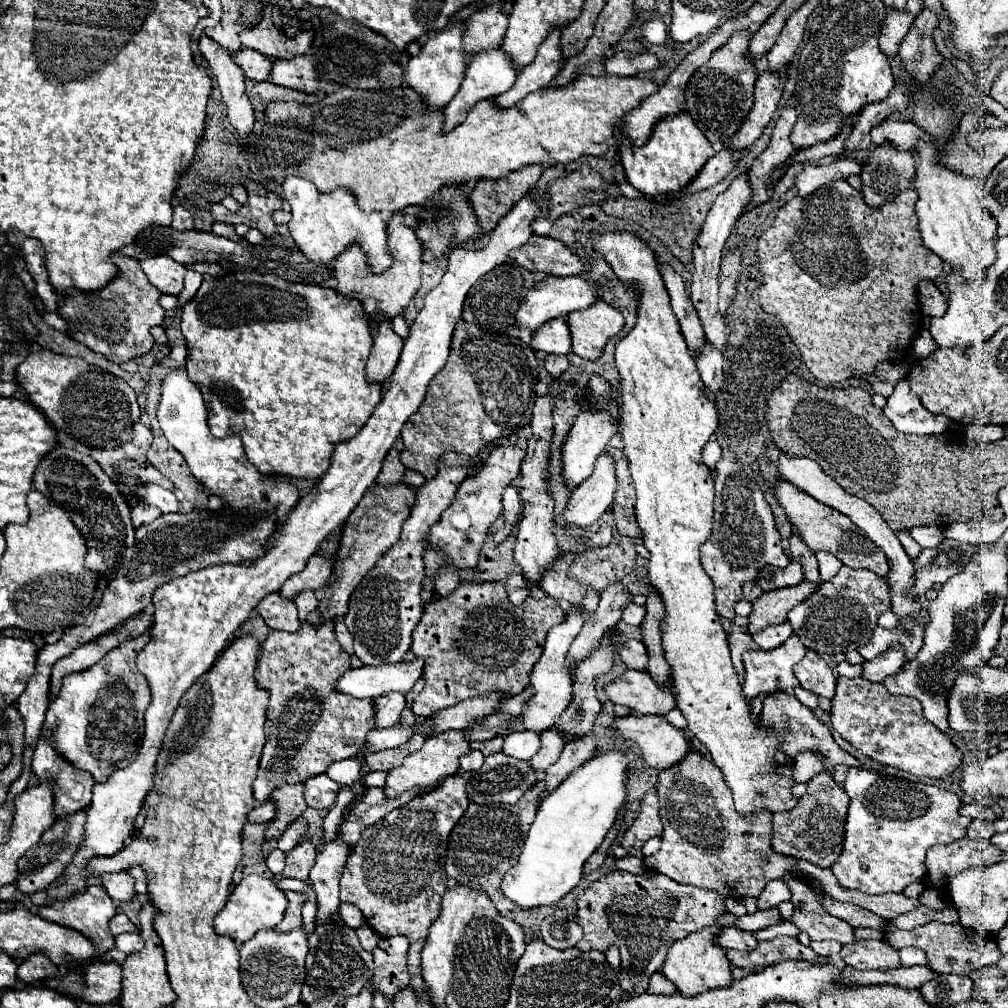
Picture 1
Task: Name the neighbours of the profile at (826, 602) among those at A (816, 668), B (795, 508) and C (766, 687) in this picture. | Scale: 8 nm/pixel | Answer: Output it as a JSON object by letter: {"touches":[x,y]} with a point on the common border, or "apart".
{"A":{"touches":[813,650]},"B":{"touches":[866,569]},"C":{"touches":[800,640]}}

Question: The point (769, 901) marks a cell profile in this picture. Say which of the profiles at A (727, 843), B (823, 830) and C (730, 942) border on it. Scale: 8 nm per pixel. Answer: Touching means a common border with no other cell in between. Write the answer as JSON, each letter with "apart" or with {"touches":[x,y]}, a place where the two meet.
{"A":{"touches":[766,884]},"B":"apart","C":"apart"}

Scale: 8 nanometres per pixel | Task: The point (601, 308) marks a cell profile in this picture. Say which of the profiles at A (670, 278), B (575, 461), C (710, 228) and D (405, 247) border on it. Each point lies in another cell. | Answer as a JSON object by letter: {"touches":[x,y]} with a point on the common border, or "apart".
{"A":"apart","B":"apart","C":"apart","D":"apart"}

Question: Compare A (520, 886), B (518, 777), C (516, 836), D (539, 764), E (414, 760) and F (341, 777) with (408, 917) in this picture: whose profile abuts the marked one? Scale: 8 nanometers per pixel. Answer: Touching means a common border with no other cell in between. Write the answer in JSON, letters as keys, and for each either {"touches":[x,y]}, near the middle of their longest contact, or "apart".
{"A":"apart","B":{"touches":[465,788]},"C":{"touches":[447,841]},"D":"apart","E":{"touches":[440,782]},"F":"apart"}

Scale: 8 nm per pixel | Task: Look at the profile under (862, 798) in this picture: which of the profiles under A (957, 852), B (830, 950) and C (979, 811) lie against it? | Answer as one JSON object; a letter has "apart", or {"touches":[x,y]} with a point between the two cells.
{"A":{"touches":[935,845]},"B":"apart","C":{"touches":[963,815]}}

